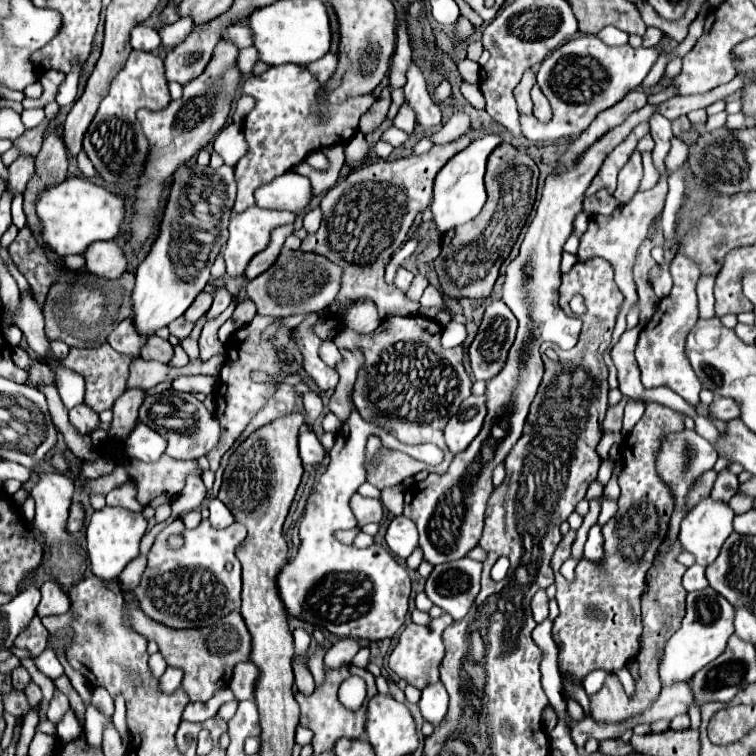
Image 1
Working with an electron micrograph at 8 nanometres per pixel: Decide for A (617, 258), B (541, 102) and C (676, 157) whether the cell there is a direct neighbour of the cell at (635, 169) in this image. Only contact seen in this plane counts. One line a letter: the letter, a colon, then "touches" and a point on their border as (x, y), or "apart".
A: touches (631, 199)
B: apart
C: apart

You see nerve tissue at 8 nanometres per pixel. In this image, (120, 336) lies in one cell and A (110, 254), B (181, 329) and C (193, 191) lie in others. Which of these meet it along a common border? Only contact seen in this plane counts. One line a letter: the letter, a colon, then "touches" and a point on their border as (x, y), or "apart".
A: apart
B: apart
C: touches (135, 329)

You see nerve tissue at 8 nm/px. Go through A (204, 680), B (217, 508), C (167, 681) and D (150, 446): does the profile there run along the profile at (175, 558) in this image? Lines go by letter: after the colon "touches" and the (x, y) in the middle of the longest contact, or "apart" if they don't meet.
A: touches (172, 627)
B: touches (217, 527)
C: apart
D: apart

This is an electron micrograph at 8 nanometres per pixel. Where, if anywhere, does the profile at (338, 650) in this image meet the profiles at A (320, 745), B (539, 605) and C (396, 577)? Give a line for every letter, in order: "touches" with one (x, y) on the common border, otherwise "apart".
A: touches (336, 668)
B: apart
C: touches (350, 637)

